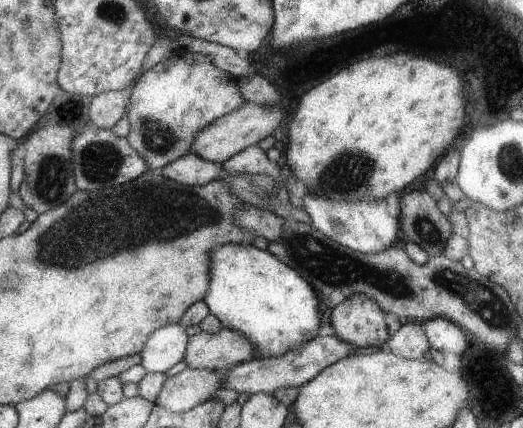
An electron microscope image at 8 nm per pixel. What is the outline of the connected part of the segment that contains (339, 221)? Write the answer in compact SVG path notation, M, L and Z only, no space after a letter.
M303 194L305 212L312 226L324 236L340 246L359 253L379 253L383 248L393 245L397 237L397 219L385 212L385 199L375 202L358 201L357 203L335 203L331 200L319 199Z

